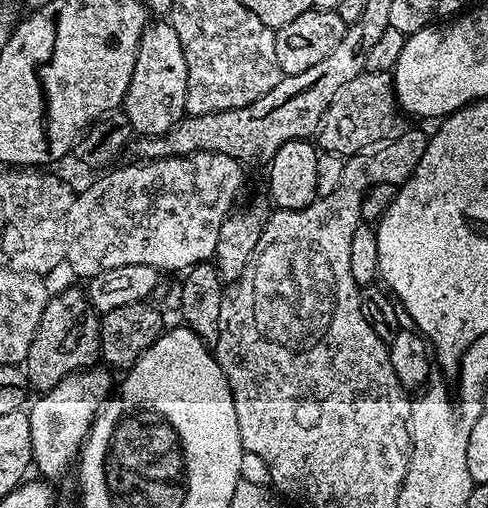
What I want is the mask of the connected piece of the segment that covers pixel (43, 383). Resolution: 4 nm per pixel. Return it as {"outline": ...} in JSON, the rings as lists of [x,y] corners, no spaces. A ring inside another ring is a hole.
{"outline":[[[84,288],[54,292],[46,303],[42,321],[23,362],[28,384],[32,388],[34,385],[37,391],[44,391],[67,379],[67,375],[96,366],[101,351],[100,330],[101,318],[89,302],[89,294]]]}

